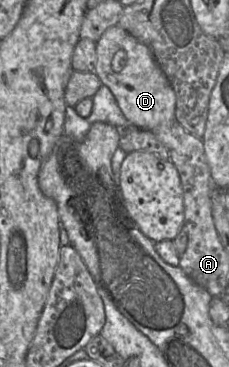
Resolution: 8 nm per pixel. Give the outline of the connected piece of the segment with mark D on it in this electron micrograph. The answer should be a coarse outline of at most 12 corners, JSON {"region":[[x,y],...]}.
{"region":[[120,25],[96,42],[95,73],[130,125],[175,121],[151,49]]}

